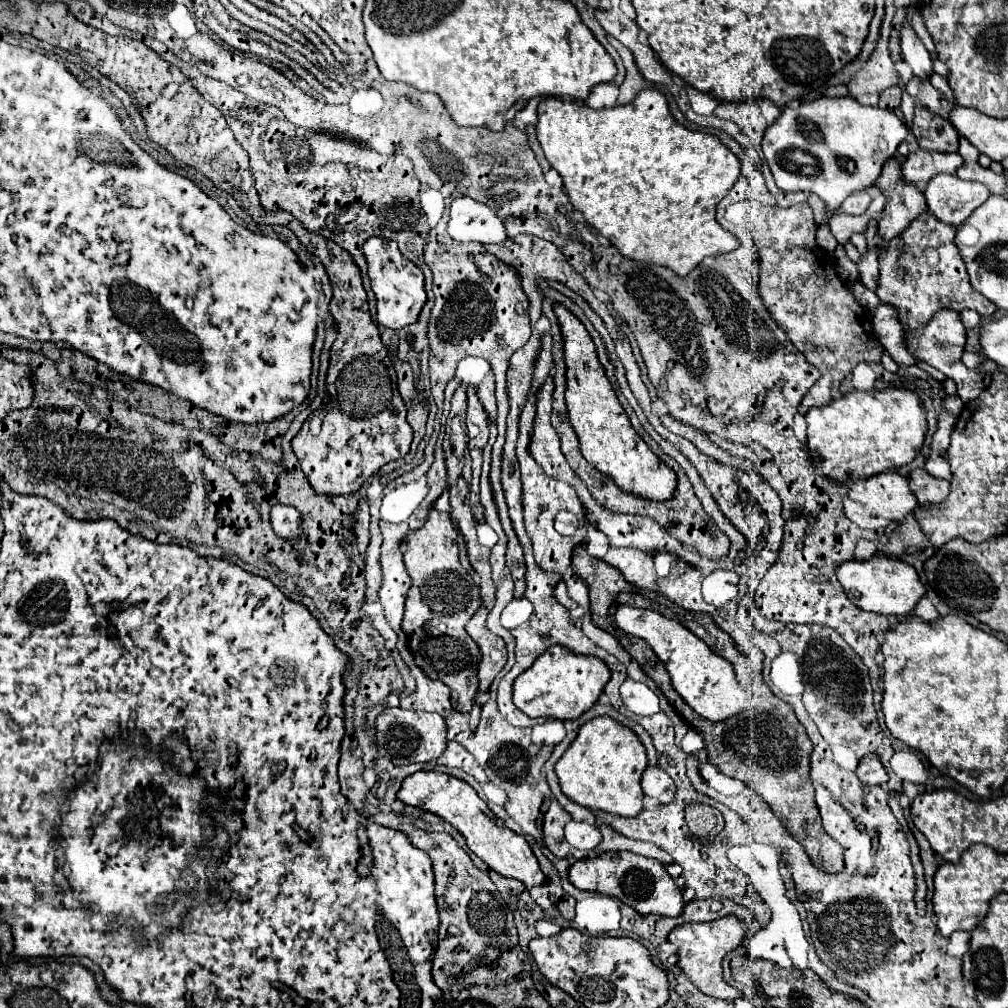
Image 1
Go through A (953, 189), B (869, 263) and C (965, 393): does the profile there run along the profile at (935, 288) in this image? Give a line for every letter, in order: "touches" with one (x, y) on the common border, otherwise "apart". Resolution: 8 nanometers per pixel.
A: touches (942, 221)
B: touches (879, 272)
C: touches (932, 316)

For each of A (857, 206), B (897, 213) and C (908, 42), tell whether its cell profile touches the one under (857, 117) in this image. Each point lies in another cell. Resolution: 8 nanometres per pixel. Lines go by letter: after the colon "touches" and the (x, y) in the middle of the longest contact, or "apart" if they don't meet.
A: touches (849, 196)
B: touches (882, 169)
C: apart

